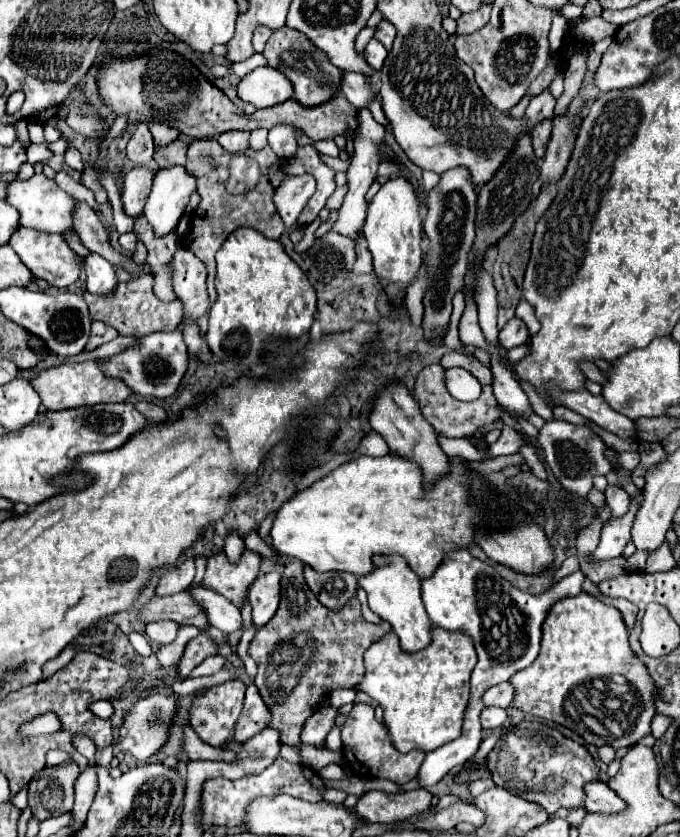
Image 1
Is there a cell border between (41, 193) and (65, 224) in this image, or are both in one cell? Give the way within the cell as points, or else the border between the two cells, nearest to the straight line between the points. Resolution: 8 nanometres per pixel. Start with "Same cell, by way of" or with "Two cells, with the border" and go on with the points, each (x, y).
Same cell, by way of (46, 211)

